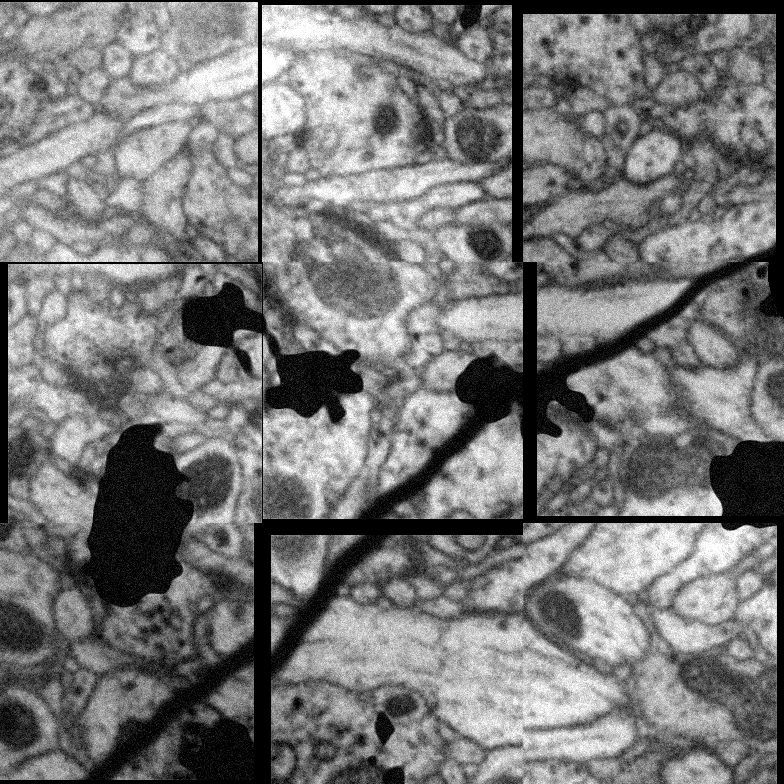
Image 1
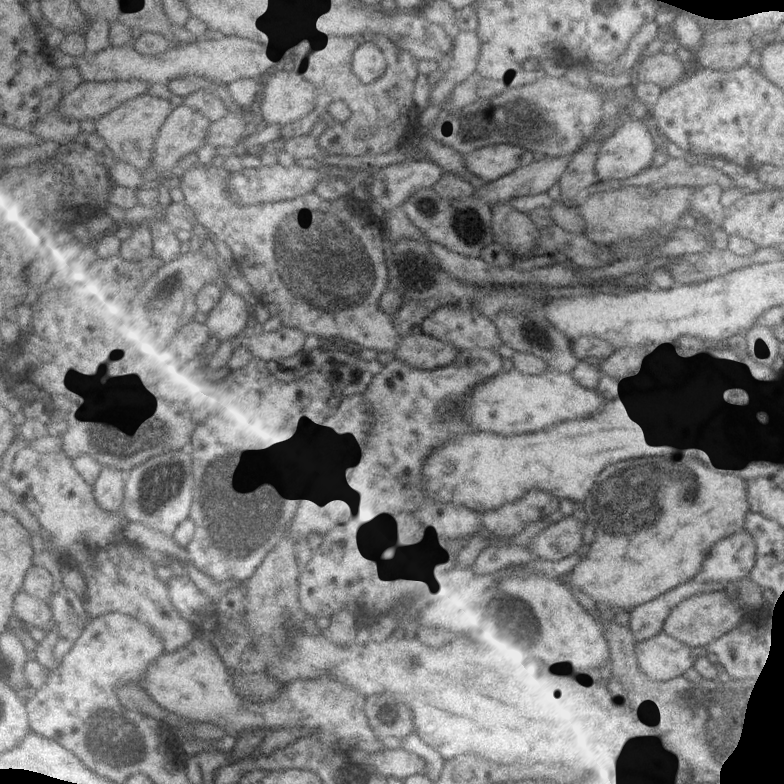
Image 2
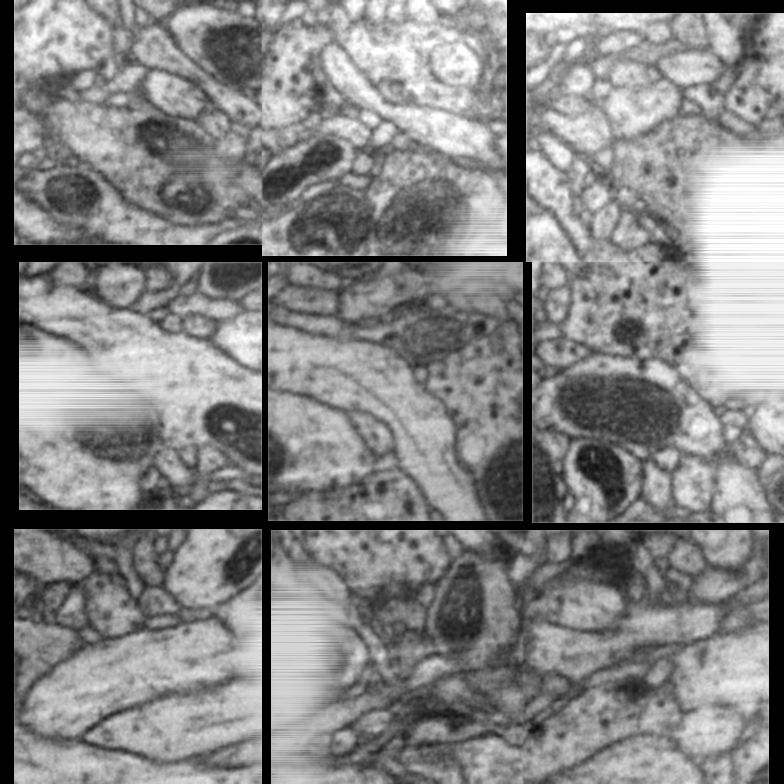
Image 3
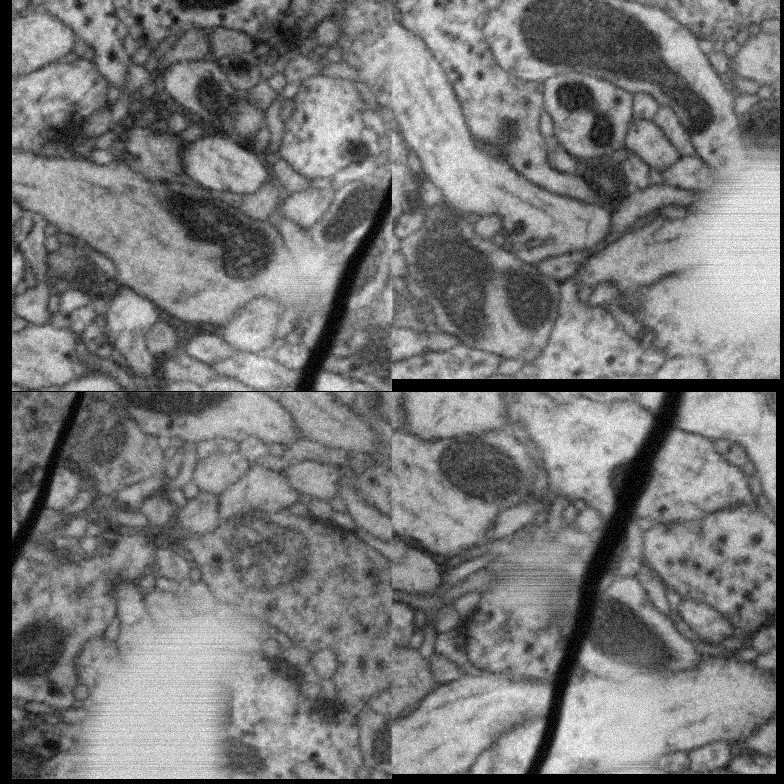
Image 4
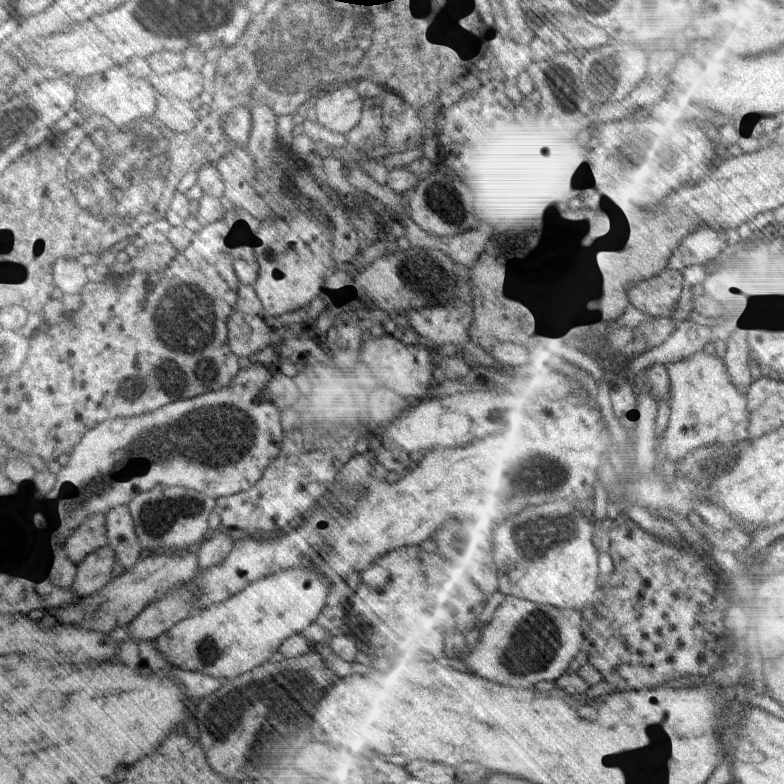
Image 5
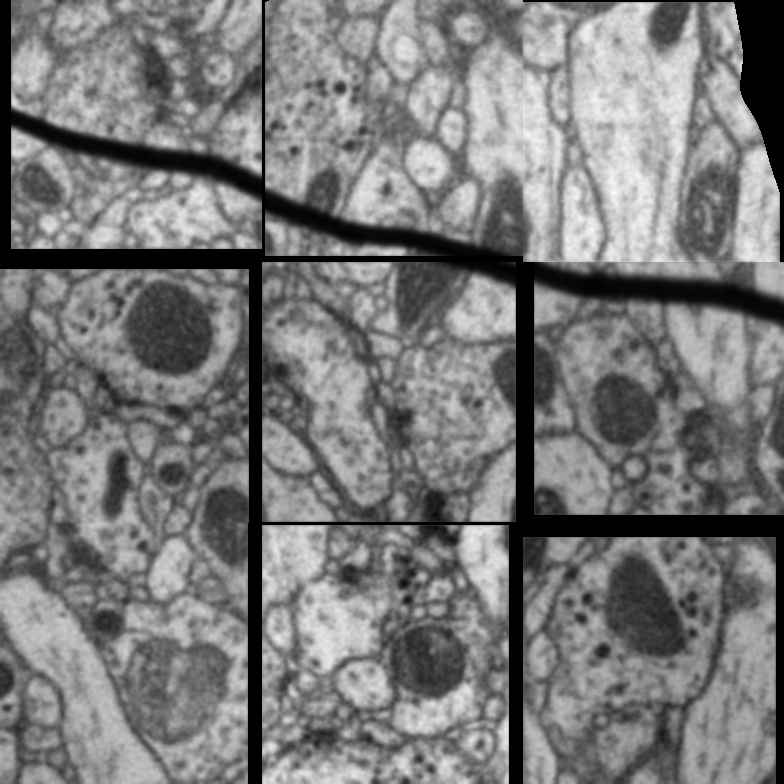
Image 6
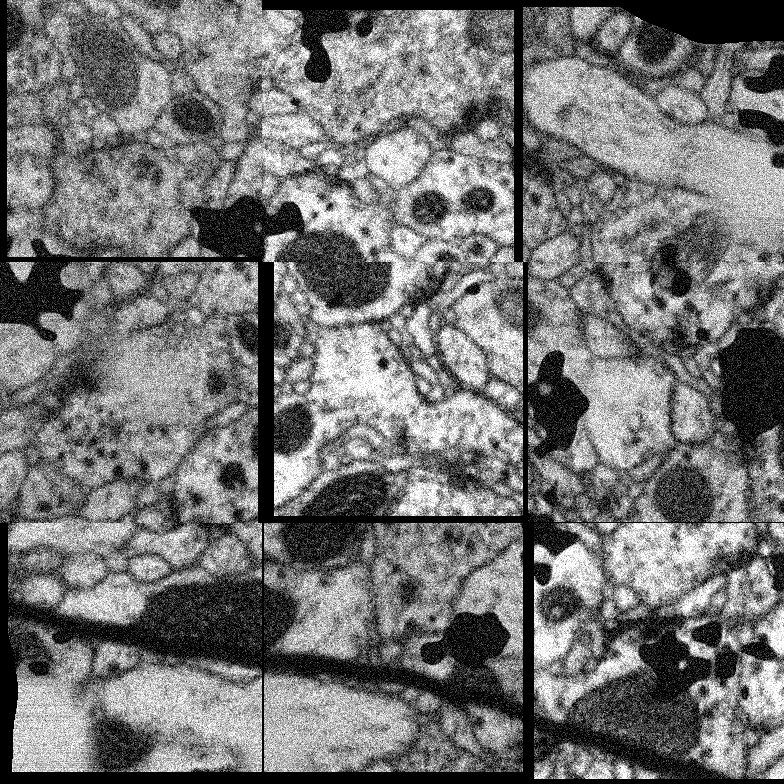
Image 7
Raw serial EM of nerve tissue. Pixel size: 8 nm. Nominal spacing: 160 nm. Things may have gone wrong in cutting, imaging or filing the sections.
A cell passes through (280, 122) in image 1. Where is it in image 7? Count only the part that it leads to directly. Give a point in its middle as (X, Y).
(400, 156)

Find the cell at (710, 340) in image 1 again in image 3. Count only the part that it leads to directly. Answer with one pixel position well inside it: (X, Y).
(119, 284)

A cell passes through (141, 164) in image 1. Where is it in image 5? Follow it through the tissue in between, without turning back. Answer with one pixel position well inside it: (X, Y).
(121, 95)

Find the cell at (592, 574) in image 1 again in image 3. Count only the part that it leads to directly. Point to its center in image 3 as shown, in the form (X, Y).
(82, 450)

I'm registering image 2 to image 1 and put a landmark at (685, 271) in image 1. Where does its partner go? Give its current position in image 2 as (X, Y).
(642, 277)

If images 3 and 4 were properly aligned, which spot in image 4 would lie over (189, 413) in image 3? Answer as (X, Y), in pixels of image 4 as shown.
(582, 468)

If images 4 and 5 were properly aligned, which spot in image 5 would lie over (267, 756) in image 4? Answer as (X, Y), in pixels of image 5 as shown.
(117, 371)

